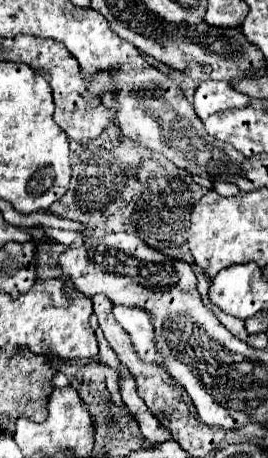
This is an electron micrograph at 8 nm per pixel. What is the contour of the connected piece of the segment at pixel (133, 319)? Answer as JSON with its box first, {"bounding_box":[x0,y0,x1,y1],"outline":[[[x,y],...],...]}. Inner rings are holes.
{"bounding_box":[112,306,164,366],"outline":[[[114,306],[112,314],[118,320],[118,324],[130,334],[138,356],[144,362],[164,366],[162,356],[156,352],[154,328],[150,324],[150,316],[140,308],[128,308],[128,306]]]}

